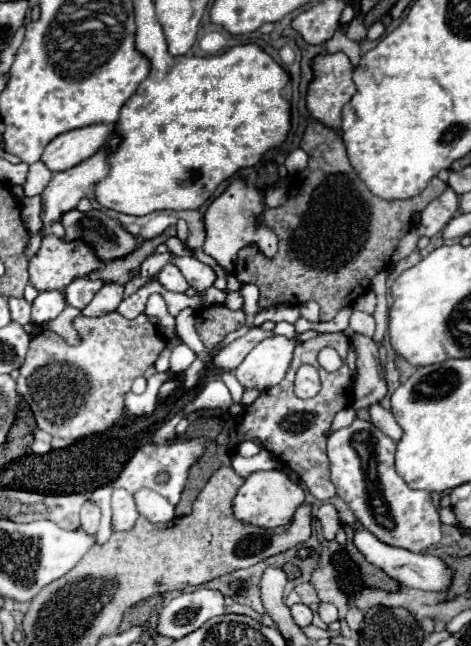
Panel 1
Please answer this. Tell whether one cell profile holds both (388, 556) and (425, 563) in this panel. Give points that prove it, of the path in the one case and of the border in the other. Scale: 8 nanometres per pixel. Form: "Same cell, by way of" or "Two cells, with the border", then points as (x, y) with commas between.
Same cell, by way of (407, 557)

